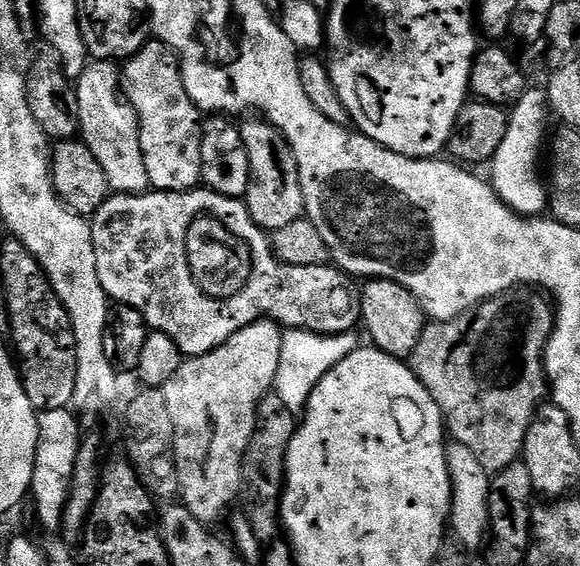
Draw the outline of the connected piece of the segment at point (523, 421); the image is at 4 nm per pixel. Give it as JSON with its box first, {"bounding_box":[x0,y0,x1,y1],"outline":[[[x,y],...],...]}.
{"bounding_box":[410,287,555,475],"outline":[[[517,287],[483,301],[463,317],[429,324],[410,358],[420,381],[440,402],[451,436],[453,433],[452,437],[457,442],[476,452],[491,475],[521,460],[532,421],[549,396],[550,382],[544,365],[544,350],[548,348],[555,327],[553,302],[543,292]]]}

